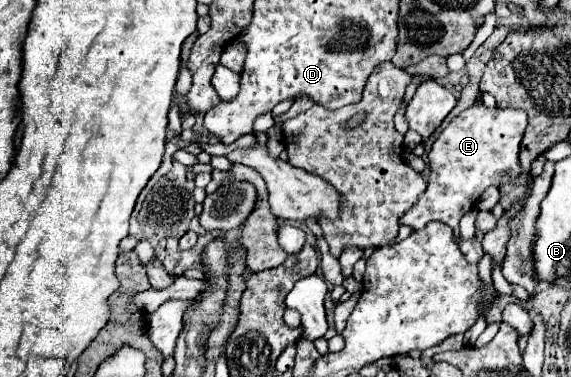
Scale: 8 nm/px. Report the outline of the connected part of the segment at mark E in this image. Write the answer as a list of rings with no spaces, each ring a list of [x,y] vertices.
[[[476,101],[466,111],[462,111],[434,141],[430,159],[430,179],[420,201],[404,213],[400,223],[414,229],[422,229],[428,221],[444,221],[452,229],[466,211],[480,199],[480,195],[490,187],[500,187],[502,183],[514,183],[520,177],[520,143],[526,129],[526,113],[518,109],[486,107]]]

